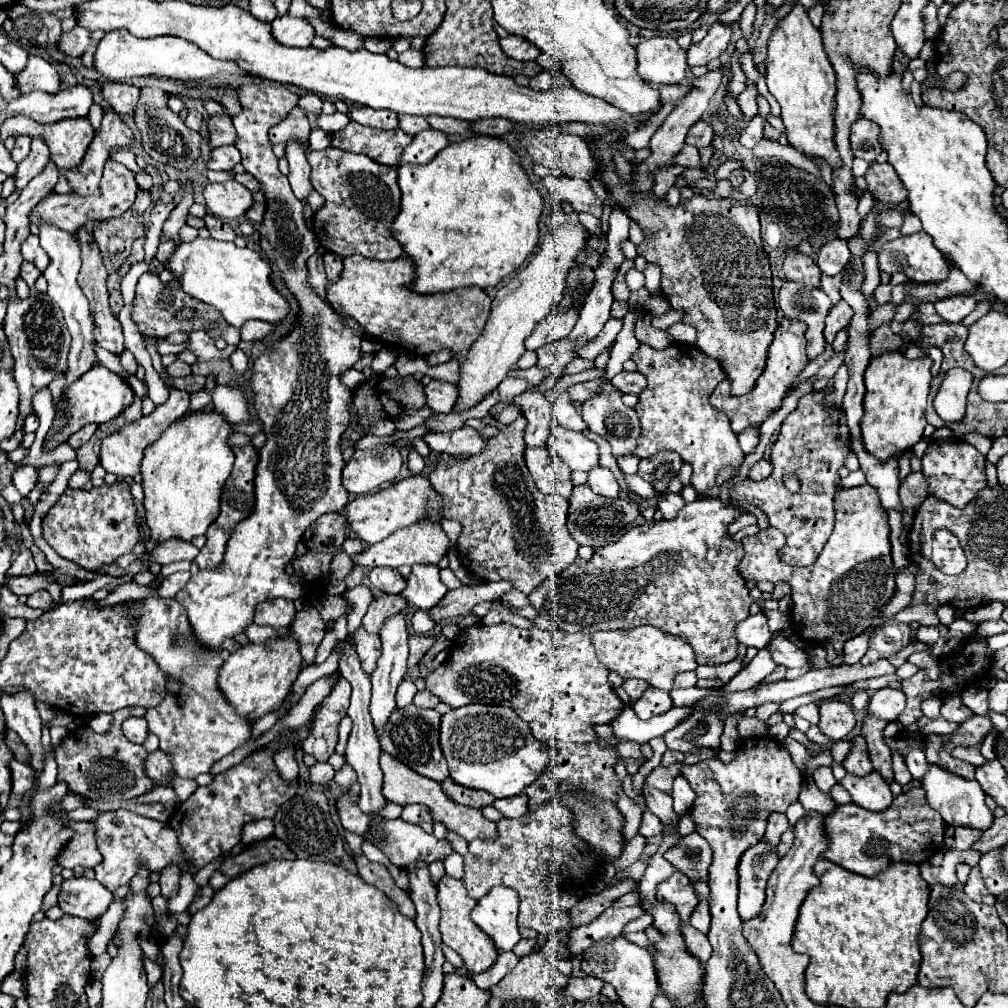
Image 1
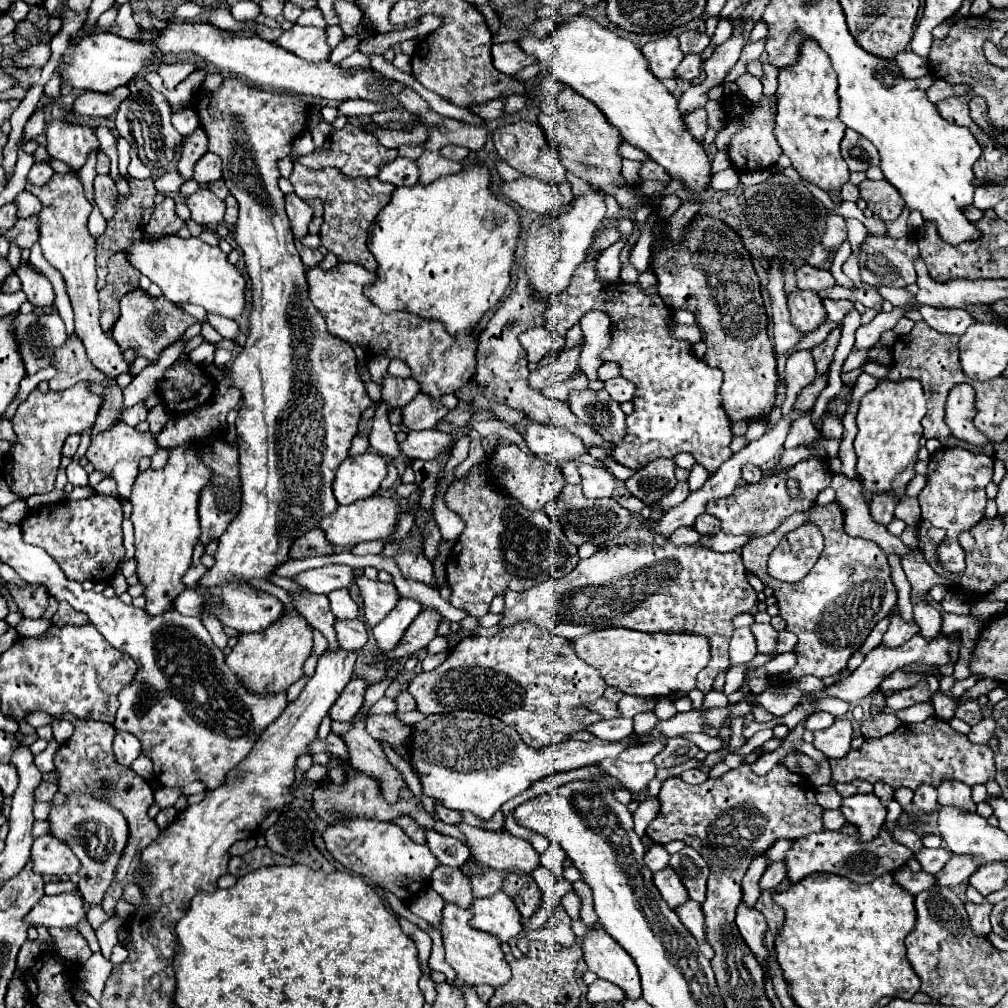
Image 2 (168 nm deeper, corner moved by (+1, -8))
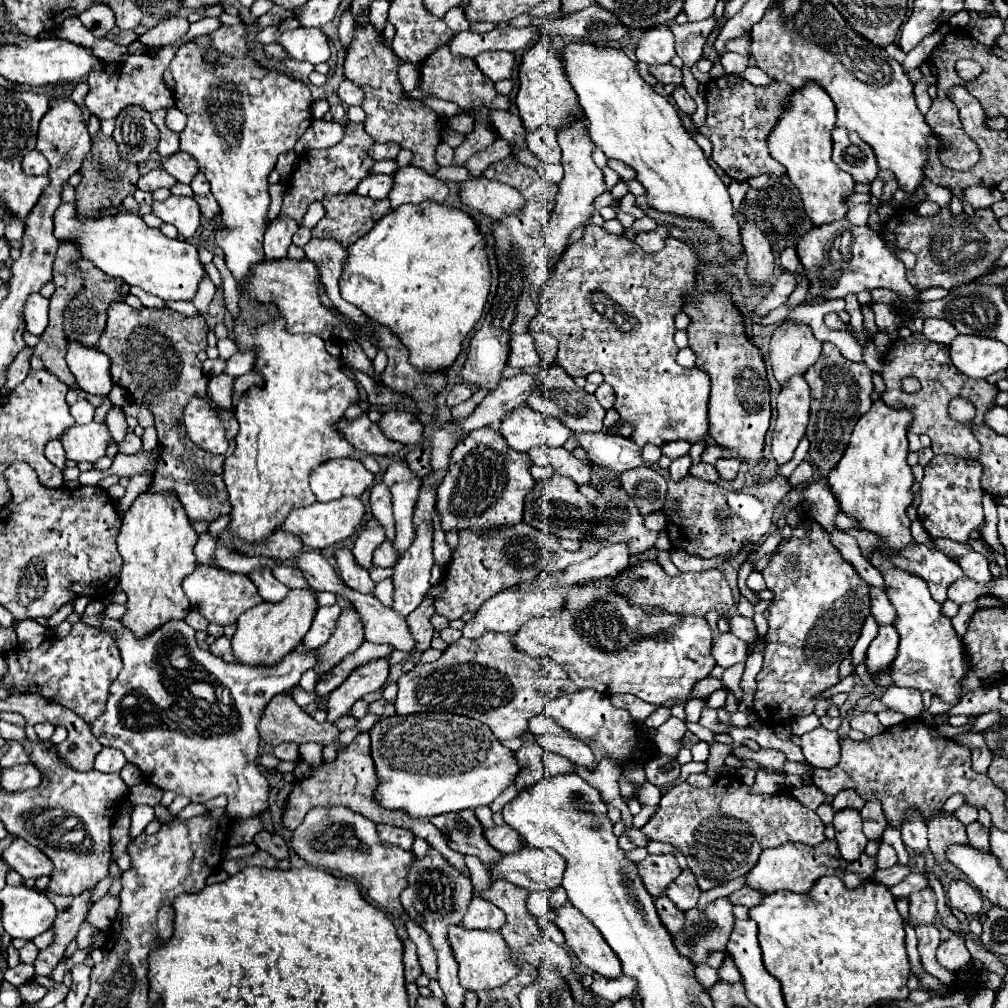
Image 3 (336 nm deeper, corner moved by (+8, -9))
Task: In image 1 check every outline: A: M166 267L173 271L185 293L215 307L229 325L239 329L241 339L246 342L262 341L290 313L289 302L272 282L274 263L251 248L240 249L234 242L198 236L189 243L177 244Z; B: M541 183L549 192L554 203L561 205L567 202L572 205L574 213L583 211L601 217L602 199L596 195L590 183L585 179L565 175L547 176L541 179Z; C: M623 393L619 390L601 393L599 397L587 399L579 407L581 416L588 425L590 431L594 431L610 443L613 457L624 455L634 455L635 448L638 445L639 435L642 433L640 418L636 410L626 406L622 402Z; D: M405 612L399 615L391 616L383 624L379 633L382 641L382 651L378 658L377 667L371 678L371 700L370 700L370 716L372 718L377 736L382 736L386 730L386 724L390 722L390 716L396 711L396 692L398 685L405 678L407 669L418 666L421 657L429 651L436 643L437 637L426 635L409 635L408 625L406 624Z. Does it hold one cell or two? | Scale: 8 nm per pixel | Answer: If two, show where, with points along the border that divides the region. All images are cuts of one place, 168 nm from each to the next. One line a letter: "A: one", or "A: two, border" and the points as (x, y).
A: two, border (274, 324), (265, 320), (250, 319), (239, 330)
B: one
C: one
D: two, border (409, 635), (407, 637), (407, 668)

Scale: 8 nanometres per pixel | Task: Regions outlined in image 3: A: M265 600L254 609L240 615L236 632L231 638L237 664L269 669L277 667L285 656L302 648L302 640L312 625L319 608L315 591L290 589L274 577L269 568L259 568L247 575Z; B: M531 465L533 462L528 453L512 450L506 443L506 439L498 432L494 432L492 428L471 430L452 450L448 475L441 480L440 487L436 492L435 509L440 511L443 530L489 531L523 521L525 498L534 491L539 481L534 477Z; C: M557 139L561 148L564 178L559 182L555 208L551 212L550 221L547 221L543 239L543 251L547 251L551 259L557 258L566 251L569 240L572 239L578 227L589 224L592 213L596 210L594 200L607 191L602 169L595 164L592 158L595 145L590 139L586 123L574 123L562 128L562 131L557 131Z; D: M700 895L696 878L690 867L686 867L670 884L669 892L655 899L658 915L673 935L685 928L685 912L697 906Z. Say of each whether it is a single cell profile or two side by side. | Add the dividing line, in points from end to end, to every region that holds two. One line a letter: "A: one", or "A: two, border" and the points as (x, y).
A: two, border (291, 589), (280, 602), (265, 601)
B: one
C: one
D: two, border (665, 896), (673, 901), (684, 913)

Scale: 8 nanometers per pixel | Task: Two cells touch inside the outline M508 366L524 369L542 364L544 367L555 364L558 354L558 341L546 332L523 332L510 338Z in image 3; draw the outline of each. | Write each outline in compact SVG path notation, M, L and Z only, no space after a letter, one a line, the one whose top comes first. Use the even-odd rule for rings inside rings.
M528 331L511 335L510 348L508 366L524 369L541 364L533 333Z
M546 332L533 333L535 346L542 366L548 367L555 364L558 354L558 341Z

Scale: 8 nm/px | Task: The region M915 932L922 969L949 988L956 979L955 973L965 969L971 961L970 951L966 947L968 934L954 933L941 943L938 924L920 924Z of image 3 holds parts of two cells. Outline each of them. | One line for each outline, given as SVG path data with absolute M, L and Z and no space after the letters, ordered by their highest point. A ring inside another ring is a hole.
M920 924L916 926L917 949L920 953L922 969L935 976L939 982L949 988L956 979L955 973L950 973L946 968L939 965L936 959L937 948L941 944L938 924Z
M954 933L937 948L936 959L939 965L950 973L965 969L966 964L971 961L970 951L966 947L967 935Z

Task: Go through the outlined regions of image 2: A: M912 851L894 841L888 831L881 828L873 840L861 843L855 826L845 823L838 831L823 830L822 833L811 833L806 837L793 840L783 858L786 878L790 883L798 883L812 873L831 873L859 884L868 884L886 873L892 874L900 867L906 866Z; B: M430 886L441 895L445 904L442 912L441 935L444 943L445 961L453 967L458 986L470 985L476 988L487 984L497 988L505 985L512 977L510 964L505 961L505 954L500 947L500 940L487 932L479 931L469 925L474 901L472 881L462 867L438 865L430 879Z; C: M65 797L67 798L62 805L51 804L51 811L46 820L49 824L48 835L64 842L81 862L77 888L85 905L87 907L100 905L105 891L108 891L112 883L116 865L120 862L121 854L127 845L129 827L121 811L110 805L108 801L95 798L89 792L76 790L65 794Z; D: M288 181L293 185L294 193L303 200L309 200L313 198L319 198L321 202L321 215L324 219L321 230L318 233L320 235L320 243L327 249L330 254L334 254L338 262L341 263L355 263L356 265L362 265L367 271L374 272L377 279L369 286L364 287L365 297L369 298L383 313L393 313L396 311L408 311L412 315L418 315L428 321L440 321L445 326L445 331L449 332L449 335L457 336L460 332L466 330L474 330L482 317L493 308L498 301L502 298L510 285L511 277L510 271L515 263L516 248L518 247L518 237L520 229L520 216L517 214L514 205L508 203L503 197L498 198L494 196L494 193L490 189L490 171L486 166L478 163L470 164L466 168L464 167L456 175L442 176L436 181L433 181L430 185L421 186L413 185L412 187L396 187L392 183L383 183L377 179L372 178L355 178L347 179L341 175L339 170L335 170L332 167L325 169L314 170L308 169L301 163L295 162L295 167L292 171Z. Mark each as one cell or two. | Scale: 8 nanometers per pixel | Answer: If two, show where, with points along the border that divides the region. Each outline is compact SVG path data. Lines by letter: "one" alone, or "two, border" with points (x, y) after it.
A: one
B: two, border (445, 905), (452, 903), (462, 908), (470, 909)
C: one
D: two, border (395, 188), (390, 199), (376, 216), (369, 230), (367, 247), (376, 263), (374, 272)

